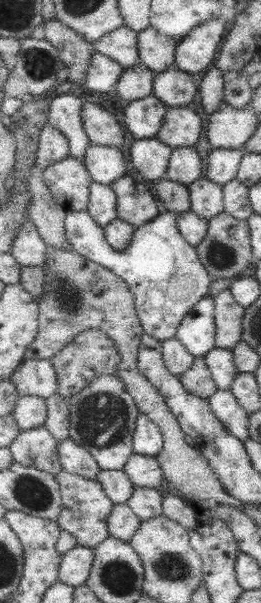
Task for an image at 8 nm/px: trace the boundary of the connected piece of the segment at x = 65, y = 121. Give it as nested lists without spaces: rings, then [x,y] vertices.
[[[71,92],[58,95],[51,101],[48,122],[69,140],[70,156],[84,162],[92,143],[82,119],[83,107],[83,100]]]

